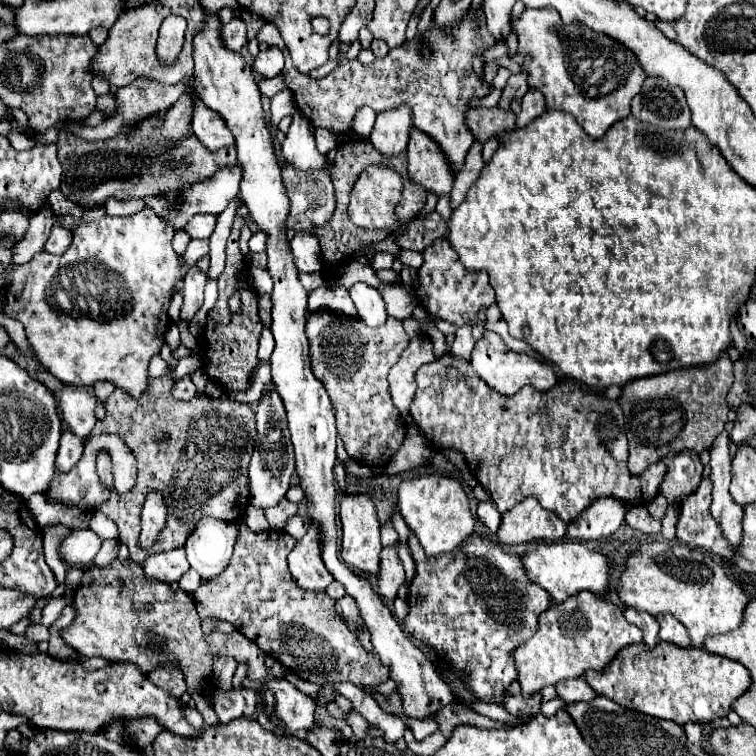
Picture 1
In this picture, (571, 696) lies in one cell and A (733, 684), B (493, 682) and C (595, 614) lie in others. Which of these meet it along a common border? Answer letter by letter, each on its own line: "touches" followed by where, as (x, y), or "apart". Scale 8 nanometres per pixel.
A: touches (589, 685)
B: apart
C: touches (568, 679)

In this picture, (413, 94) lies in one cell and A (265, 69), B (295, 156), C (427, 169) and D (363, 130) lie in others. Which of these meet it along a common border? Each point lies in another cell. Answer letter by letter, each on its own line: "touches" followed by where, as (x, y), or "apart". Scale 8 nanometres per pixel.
A: touches (282, 53)
B: touches (307, 119)
C: touches (438, 145)
D: touches (355, 113)

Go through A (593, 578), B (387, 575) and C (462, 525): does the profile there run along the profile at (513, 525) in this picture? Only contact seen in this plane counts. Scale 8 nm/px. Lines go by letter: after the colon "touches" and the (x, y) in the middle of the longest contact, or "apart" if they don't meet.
A: touches (553, 541)
B: apart
C: apart

